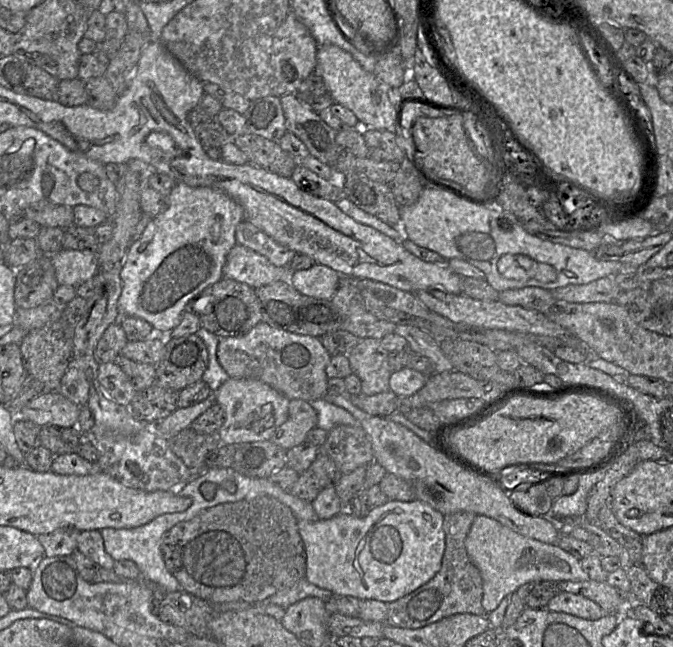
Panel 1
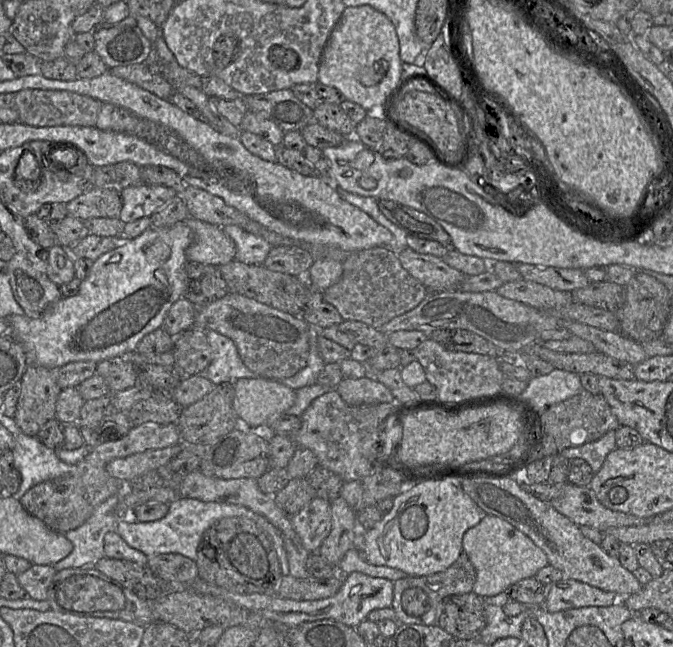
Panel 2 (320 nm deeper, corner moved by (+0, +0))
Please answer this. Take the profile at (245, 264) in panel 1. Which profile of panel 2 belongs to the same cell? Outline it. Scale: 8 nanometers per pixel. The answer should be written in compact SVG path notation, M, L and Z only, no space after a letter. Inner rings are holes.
M190 217L181 223L185 223L193 233L193 240L186 250L188 262L221 266L235 259L236 245L222 227Z

